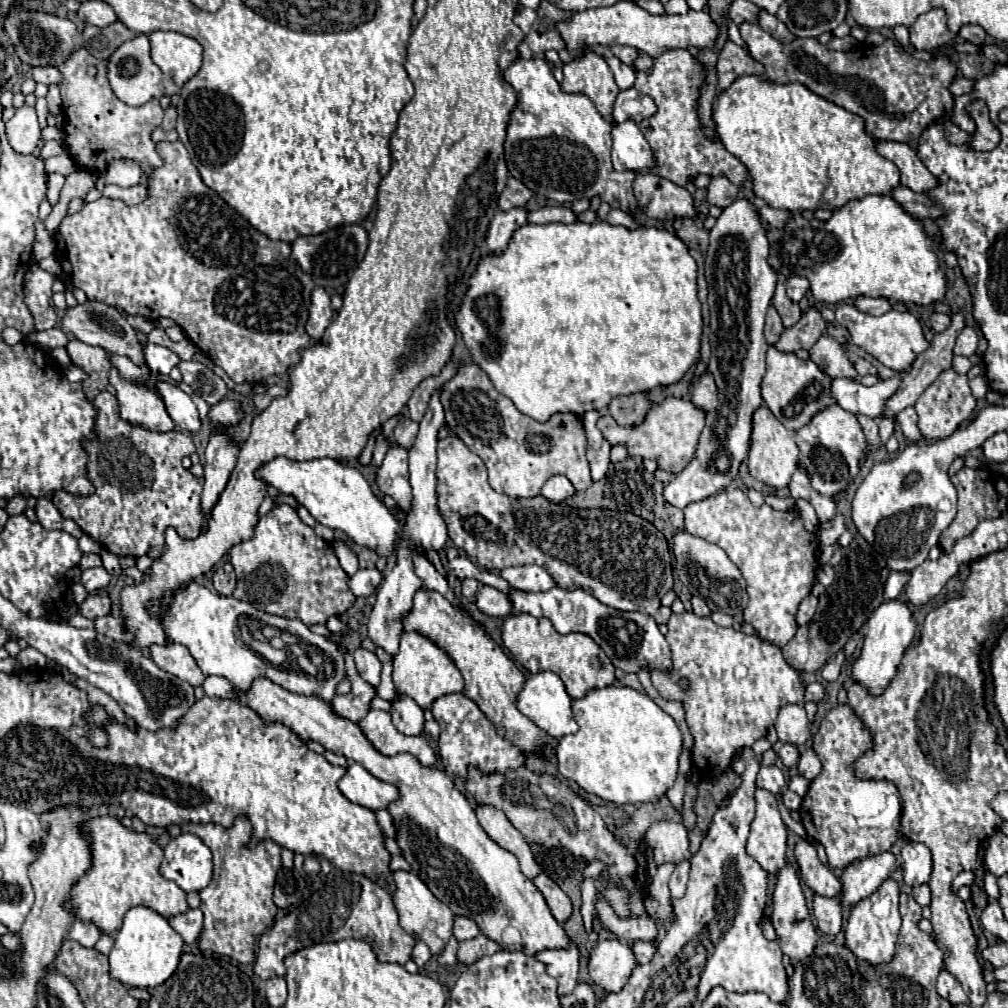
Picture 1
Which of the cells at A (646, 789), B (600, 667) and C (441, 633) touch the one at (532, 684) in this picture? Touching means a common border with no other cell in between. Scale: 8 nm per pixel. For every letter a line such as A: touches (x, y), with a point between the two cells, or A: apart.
A: touches (573, 719)
B: touches (558, 676)
C: touches (527, 716)

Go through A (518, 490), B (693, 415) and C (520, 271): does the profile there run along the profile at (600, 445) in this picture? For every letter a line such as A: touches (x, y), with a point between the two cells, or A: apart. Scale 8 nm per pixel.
A: touches (586, 449)
B: touches (601, 431)
C: touches (591, 410)

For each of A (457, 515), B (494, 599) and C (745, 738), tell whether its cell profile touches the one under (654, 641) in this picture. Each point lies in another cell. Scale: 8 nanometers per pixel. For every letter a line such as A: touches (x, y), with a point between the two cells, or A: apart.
A: touches (604, 603)
B: touches (511, 601)
C: touches (670, 657)

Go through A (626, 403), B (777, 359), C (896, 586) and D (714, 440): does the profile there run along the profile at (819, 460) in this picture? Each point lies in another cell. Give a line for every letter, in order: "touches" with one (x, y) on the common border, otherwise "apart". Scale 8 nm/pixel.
A: apart
B: touches (813, 416)
C: apart
D: apart

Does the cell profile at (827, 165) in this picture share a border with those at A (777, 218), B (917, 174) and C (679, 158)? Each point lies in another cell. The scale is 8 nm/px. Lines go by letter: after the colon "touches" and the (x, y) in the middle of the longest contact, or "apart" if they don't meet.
A: touches (778, 208)
B: touches (889, 161)
C: touches (733, 155)

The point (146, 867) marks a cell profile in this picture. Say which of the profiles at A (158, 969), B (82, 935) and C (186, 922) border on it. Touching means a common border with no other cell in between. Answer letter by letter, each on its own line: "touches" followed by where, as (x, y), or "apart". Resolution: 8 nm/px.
A: touches (145, 907)
B: touches (89, 922)
C: touches (177, 914)

